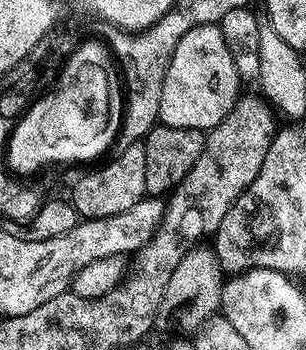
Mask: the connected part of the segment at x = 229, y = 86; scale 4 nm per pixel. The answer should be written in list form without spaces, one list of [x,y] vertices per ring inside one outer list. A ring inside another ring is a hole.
[[[221,24],[192,27],[168,63],[164,83],[160,87],[160,111],[158,119],[168,127],[192,127],[209,131],[215,129],[232,110],[240,96],[240,78],[236,63],[224,43]]]

